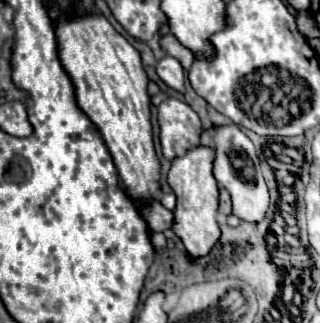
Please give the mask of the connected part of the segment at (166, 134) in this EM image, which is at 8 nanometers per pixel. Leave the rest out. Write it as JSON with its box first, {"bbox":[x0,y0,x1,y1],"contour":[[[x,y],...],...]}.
{"bbox":[158,99,202,161],"contour":[[[166,99],[158,105],[158,125],[160,125],[160,147],[162,155],[172,161],[186,155],[190,147],[200,145],[202,123],[190,105],[180,99]]]}

